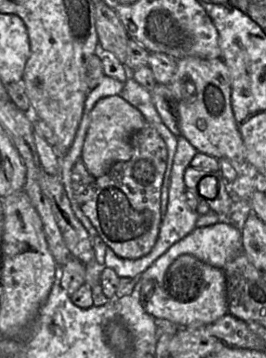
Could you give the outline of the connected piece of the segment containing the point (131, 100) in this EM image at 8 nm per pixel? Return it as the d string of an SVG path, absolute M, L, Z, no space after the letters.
M132 77L124 82L124 87L119 95L129 104L139 110L145 117L147 123L151 125L163 138L167 147L167 166L163 177L161 188L161 215L165 215L168 204L168 190L170 176L173 167L173 160L177 149L178 138L169 130L162 121L158 111L156 110L151 94L144 87L138 84Z

